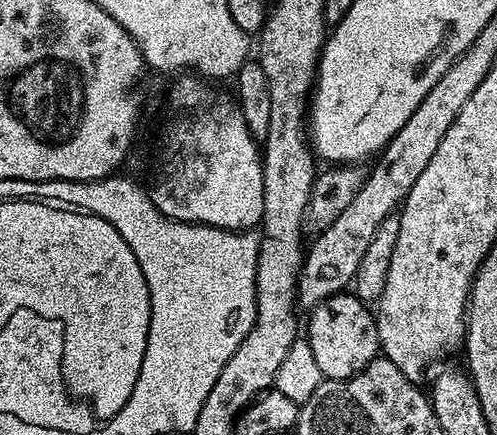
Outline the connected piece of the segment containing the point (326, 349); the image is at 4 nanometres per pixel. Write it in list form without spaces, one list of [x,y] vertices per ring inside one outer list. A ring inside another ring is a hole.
[[[350,291],[337,293],[309,310],[308,340],[312,355],[327,381],[343,381],[368,367],[373,357],[379,356],[378,322],[371,306]]]

